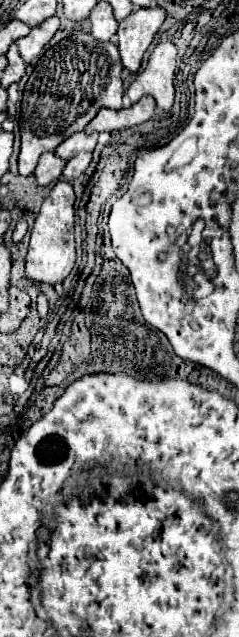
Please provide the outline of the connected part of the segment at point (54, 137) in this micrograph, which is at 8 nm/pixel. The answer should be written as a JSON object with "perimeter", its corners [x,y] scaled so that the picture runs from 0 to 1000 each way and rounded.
{"perimeter":[[[335,50],[251,63],[192,78],[126,116],[84,160],[84,245],[75,270],[117,276],[142,270],[176,239],[226,235],[259,220],[351,198],[427,170],[510,170],[510,97],[469,66],[418,66],[385,53]]]}

